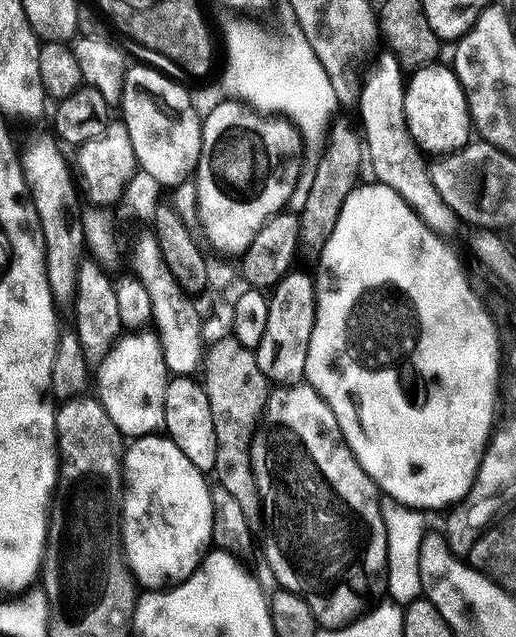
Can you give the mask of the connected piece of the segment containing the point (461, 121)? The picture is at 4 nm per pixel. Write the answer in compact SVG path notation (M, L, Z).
M440 62L425 64L424 67L415 69L407 77L404 94L404 118L413 142L424 154L427 154L427 152L436 152L434 154L457 152L469 143L474 132L472 118L468 115L468 103L464 98L464 91L458 82L456 73L452 71L451 67L444 65L443 68Z

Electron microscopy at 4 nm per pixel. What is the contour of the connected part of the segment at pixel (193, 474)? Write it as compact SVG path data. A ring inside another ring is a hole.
M153 434L150 436L137 436L131 441L124 449L124 459L122 461L122 467L124 470L124 491L122 493L122 519L120 521L120 539L124 541L124 559L128 561L128 569L132 571L132 577L136 579L137 585L144 590L163 590L170 588L174 584L180 584L183 580L190 575L197 566L200 565L200 561L204 559L206 553L209 551L212 544L212 488L210 484L207 484L205 473L198 470L198 466L194 466L194 462L190 462L190 458L186 458L186 454L182 454L182 450L178 450L178 446L174 446L174 442L168 439L164 434Z

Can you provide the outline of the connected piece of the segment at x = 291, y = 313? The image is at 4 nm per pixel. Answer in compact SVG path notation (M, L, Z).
M297 270L288 271L271 289L268 296L270 315L266 318L266 334L254 349L258 370L276 386L298 384L304 380L306 350L316 317L316 286L311 275Z

